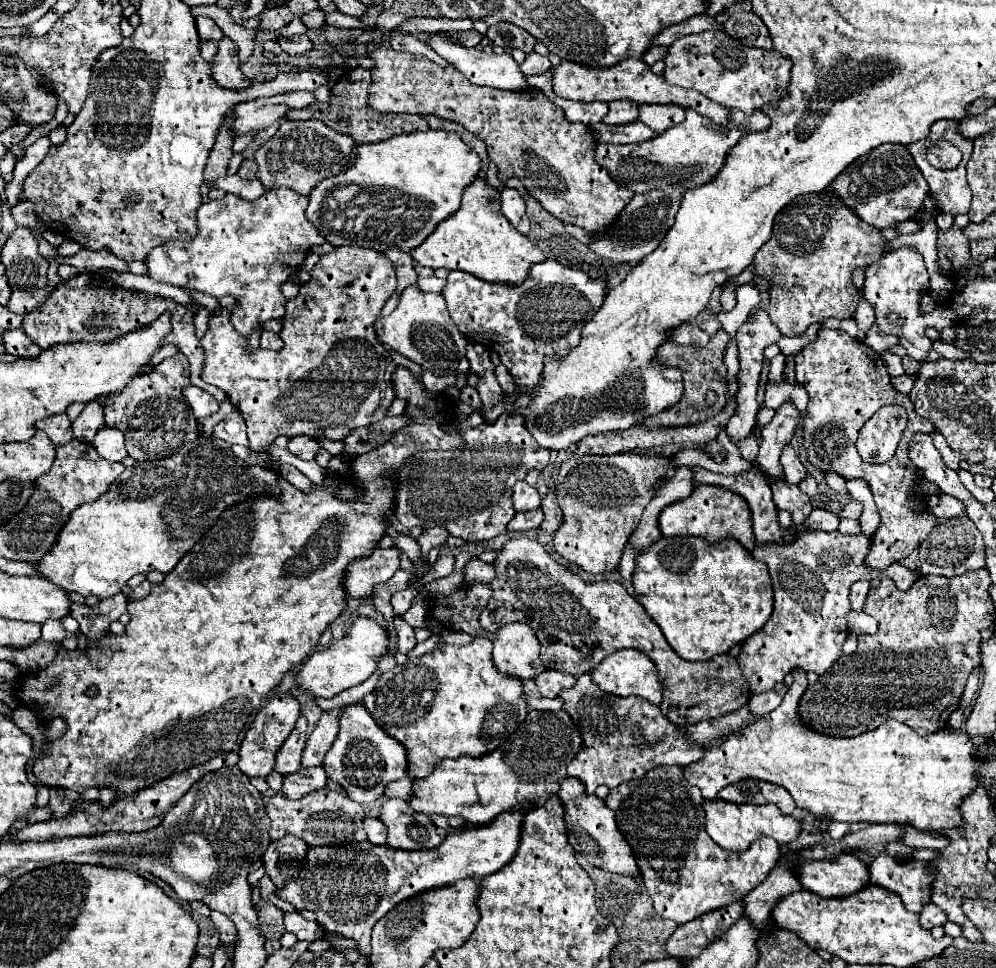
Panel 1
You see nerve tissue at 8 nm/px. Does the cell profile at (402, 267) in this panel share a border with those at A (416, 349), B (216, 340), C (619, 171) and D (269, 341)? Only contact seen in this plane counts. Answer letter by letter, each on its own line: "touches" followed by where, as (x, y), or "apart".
A: touches (407, 286)
B: touches (394, 269)
C: apart
D: apart

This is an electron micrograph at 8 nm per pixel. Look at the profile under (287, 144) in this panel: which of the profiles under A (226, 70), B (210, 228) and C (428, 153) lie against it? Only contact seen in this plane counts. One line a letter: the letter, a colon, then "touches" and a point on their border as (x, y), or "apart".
A: apart
B: touches (288, 188)
C: touches (336, 173)

